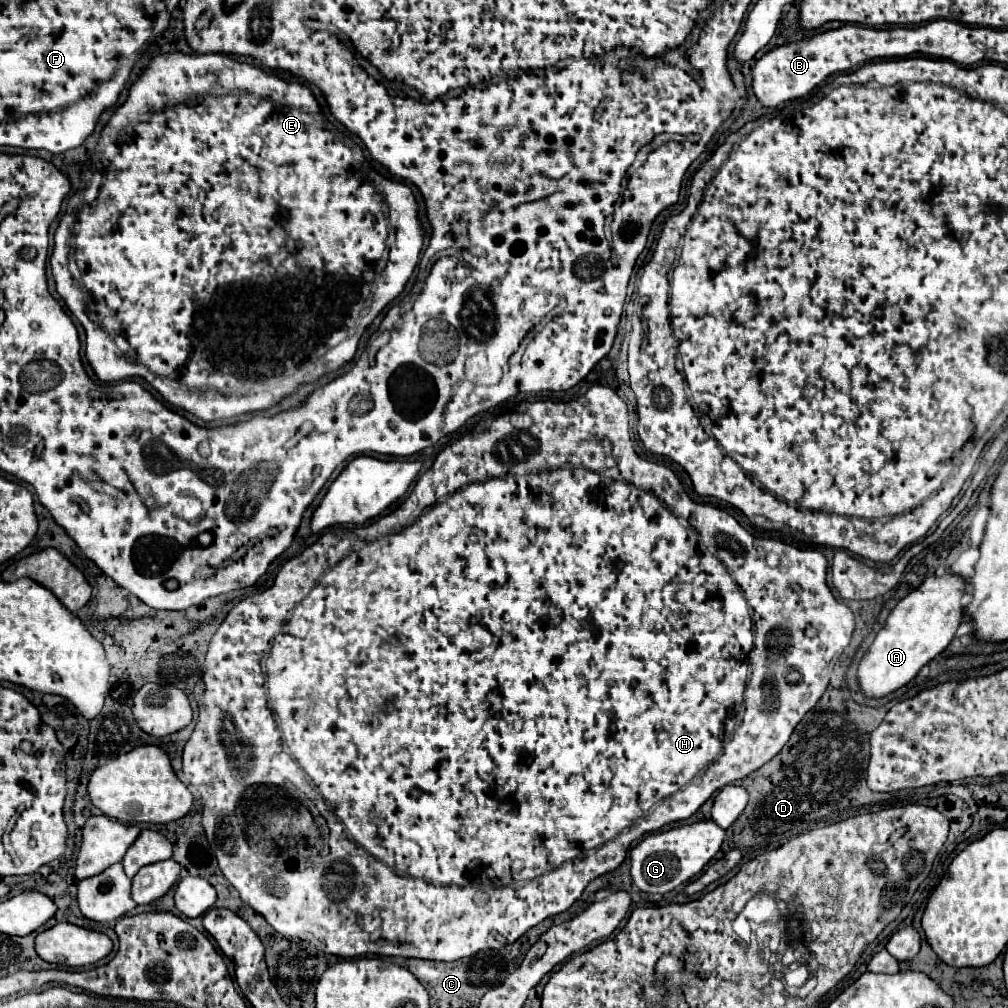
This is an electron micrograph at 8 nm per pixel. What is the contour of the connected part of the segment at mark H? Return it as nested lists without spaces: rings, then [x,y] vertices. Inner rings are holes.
[[[592,386],[584,396],[580,396],[578,400],[570,400],[570,402],[552,402],[552,400],[544,400],[544,402],[540,400],[540,402],[530,402],[530,404],[524,402],[514,412],[494,420],[492,426],[486,432],[482,432],[482,434],[466,433],[460,440],[456,440],[454,444],[446,446],[436,456],[432,468],[416,482],[416,486],[412,490],[412,496],[408,496],[400,504],[398,510],[394,510],[392,514],[386,514],[386,516],[374,520],[372,524],[368,524],[364,528],[348,530],[346,536],[336,536],[334,532],[322,534],[316,544],[308,546],[302,554],[298,554],[296,558],[288,560],[280,568],[272,588],[268,588],[262,594],[254,594],[254,596],[244,598],[242,602],[238,602],[228,612],[228,616],[222,622],[222,626],[218,628],[218,632],[212,636],[210,648],[208,648],[208,654],[206,654],[206,660],[204,660],[204,668],[202,668],[202,680],[194,688],[194,696],[196,696],[196,702],[198,702],[198,708],[200,708],[200,716],[198,716],[198,722],[196,722],[196,728],[194,728],[190,740],[184,746],[184,754],[182,754],[184,776],[186,776],[186,780],[194,788],[198,788],[198,792],[202,796],[202,806],[204,806],[202,826],[204,826],[206,838],[210,842],[210,848],[216,854],[216,860],[218,860],[218,866],[220,866],[222,874],[240,892],[240,898],[248,906],[252,906],[258,914],[262,914],[266,918],[266,922],[276,932],[280,932],[284,936],[302,938],[306,942],[314,944],[318,950],[322,950],[326,954],[336,954],[336,956],[342,956],[342,958],[356,958],[356,956],[366,956],[366,954],[378,954],[378,956],[404,956],[404,958],[424,958],[424,960],[438,960],[438,962],[454,962],[458,958],[472,956],[472,954],[476,954],[480,950],[486,950],[486,948],[502,948],[506,944],[512,944],[528,928],[536,926],[544,918],[556,916],[556,914],[568,910],[580,898],[582,890],[588,886],[590,880],[594,880],[594,878],[598,878],[598,876],[602,876],[602,874],[606,874],[610,870],[616,870],[624,862],[626,852],[628,852],[632,842],[640,840],[648,832],[660,830],[666,824],[672,824],[672,822],[678,822],[678,820],[686,820],[688,816],[684,816],[684,812],[692,812],[694,814],[716,790],[720,790],[720,788],[724,788],[724,786],[728,786],[728,784],[748,776],[750,772],[758,770],[768,760],[772,760],[782,750],[782,746],[788,742],[792,730],[802,720],[802,716],[808,710],[812,710],[816,706],[816,702],[822,698],[822,694],[824,694],[824,690],[826,690],[826,686],[830,682],[832,666],[838,660],[838,656],[844,652],[844,648],[848,646],[848,642],[852,638],[852,632],[854,632],[854,614],[852,614],[852,610],[846,604],[838,602],[832,596],[832,592],[830,592],[830,588],[826,584],[826,558],[824,558],[822,552],[818,552],[818,550],[798,550],[798,548],[794,548],[790,544],[772,538],[754,538],[728,512],[722,512],[722,510],[718,510],[714,506],[708,506],[708,504],[692,502],[670,468],[654,464],[654,462],[646,462],[646,460],[642,460],[632,450],[630,434],[628,434],[628,408],[626,408],[626,402],[614,390],[610,390],[606,386]],[[592,468],[600,468],[600,472],[606,470],[606,468],[618,468],[620,474],[622,474],[622,480],[614,480],[614,478],[608,478],[608,476],[604,476],[600,472],[592,472]],[[360,534],[362,534],[362,538],[364,538],[364,534],[384,534],[384,536],[380,536],[376,540],[368,540],[368,538],[360,540]],[[770,552],[776,552],[780,556],[780,564],[776,568],[770,568],[766,564],[766,554],[770,554]],[[742,702],[744,702],[744,716],[740,716],[740,724],[736,728],[736,734],[732,734],[734,726],[736,726],[738,704],[742,704]]]

